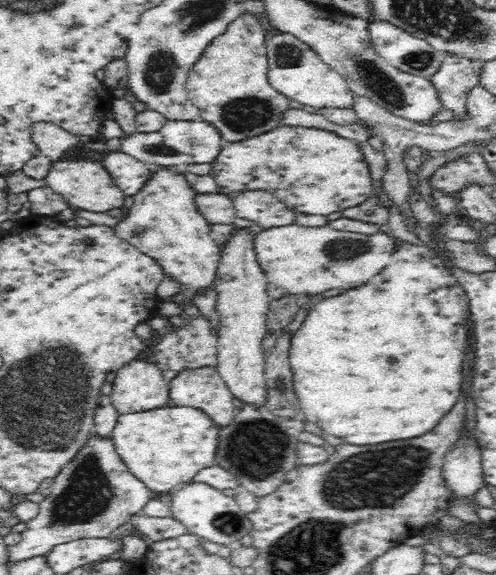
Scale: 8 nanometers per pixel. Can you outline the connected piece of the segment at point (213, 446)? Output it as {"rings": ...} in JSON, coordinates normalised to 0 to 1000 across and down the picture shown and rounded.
{"rings":[[[329,708],[288,717],[238,717],[224,748],[238,803],[304,856],[349,856],[399,821],[429,812],[438,786],[438,741],[413,718],[381,708]]]}

